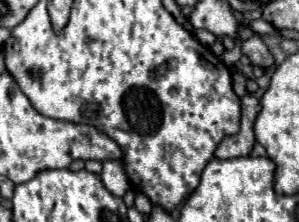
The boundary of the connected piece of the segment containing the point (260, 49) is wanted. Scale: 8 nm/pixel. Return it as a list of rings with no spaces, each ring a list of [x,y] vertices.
[[[258,35],[248,37],[248,39],[242,41],[242,53],[244,53],[254,65],[258,65],[258,67],[262,67],[262,69],[264,69],[264,67],[270,67],[270,65],[274,63],[270,51],[266,49],[266,45],[262,43],[262,39],[260,39]]]

